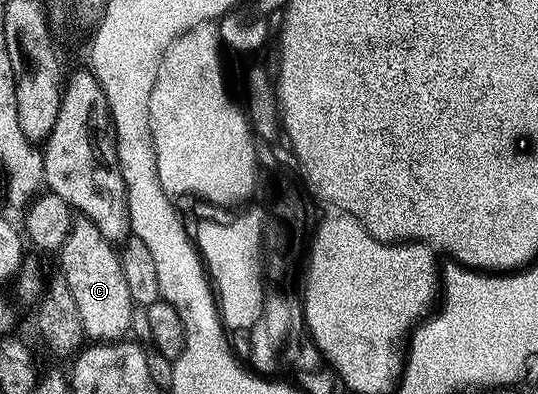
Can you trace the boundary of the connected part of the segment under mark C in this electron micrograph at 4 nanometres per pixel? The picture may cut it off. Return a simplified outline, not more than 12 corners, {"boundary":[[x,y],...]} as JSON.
{"boundary":[[86,218],[57,253],[84,337],[118,342],[136,306],[116,245]]}

